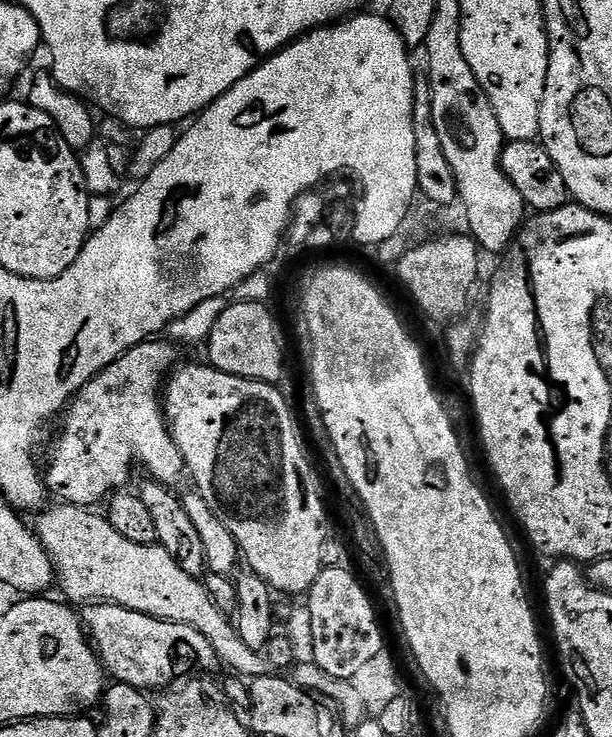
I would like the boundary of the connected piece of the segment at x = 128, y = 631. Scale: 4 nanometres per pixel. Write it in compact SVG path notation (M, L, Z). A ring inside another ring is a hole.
M92 602L85 608L88 609L82 612L82 623L94 645L96 655L100 658L101 665L113 681L129 684L131 688L141 690L164 688L167 684L174 683L179 676L194 671L195 668L217 667L218 661L214 646L210 646L210 642L206 642L206 638L202 638L202 634L198 634L198 630L190 626L182 626L146 614L138 614L134 610L126 610L117 604Z

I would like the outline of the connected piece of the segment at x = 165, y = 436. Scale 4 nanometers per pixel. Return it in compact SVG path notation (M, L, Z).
M164 338L143 340L104 372L97 374L86 386L82 386L72 397L62 416L64 429L52 452L48 472L46 468L46 488L57 496L57 501L74 504L77 508L96 506L92 504L98 503L103 496L111 497L117 490L123 489L120 487L127 482L135 460L141 460L148 467L147 475L165 486L176 486L180 475L185 475L184 459L172 441L172 433L162 411L162 385L177 363L175 360L180 356L179 350L175 343Z

